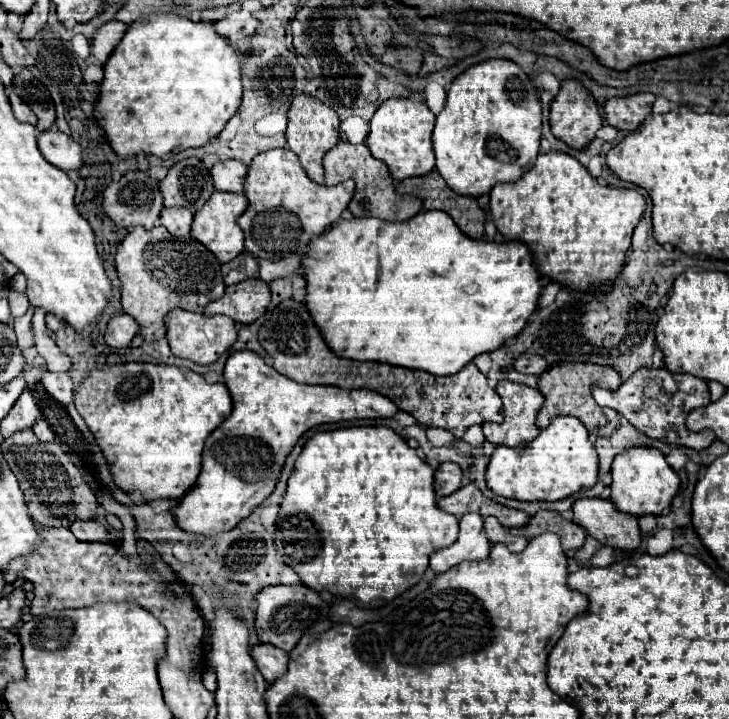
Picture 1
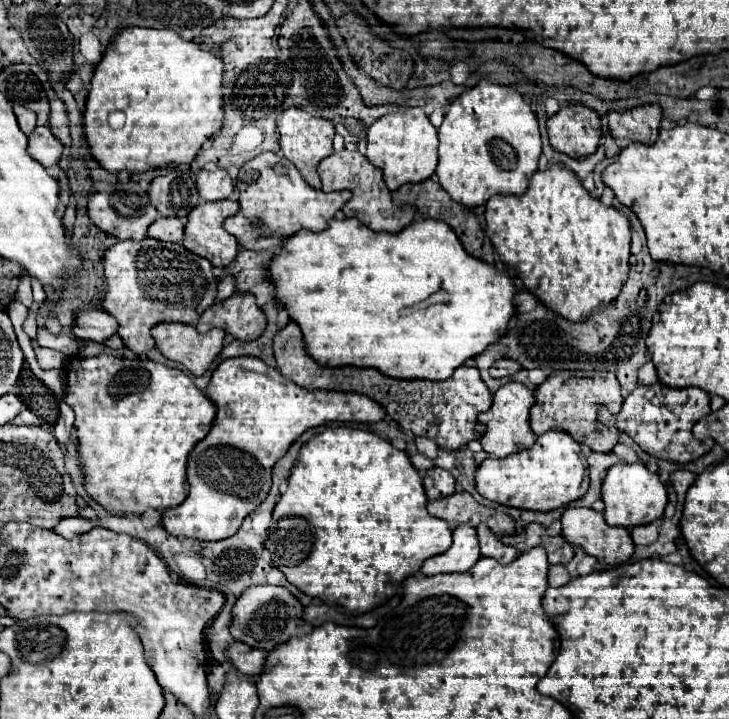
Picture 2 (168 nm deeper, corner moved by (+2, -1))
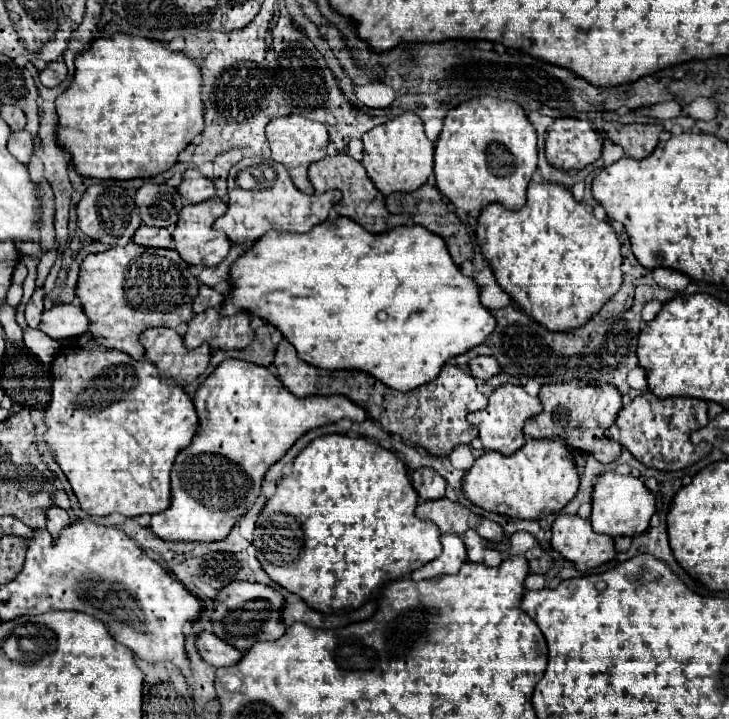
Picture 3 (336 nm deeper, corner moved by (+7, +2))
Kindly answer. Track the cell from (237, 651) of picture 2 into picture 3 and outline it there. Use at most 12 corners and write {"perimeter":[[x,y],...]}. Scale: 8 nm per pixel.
{"perimeter":[[201,632],[197,648],[215,668],[233,666],[241,650],[225,644],[213,632]]}

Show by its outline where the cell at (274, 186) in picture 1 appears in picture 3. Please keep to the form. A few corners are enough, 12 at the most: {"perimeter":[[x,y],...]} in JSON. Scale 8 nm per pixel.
{"perimeter":[[237,162],[229,210],[213,228],[231,242],[269,230],[309,232],[333,192],[307,196],[283,164]]}

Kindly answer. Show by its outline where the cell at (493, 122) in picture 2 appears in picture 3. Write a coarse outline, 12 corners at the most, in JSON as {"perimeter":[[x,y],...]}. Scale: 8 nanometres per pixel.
{"perimeter":[[511,100],[451,108],[439,192],[461,210],[521,208],[537,136]]}

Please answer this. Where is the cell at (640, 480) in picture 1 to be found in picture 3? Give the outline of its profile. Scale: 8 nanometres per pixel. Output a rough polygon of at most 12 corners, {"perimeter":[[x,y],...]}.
{"perimeter":[[609,470],[593,490],[591,526],[633,536],[649,528],[655,496]]}

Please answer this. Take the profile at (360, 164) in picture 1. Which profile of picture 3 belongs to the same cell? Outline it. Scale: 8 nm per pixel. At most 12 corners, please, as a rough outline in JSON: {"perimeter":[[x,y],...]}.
{"perimeter":[[349,154],[309,166],[315,194],[341,190],[337,214],[373,234],[395,226],[385,196]]}

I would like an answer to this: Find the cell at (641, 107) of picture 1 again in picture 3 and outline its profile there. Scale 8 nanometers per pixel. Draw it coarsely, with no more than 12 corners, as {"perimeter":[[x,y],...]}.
{"perimeter":[[605,122],[603,130],[631,158],[647,158],[661,124]]}

